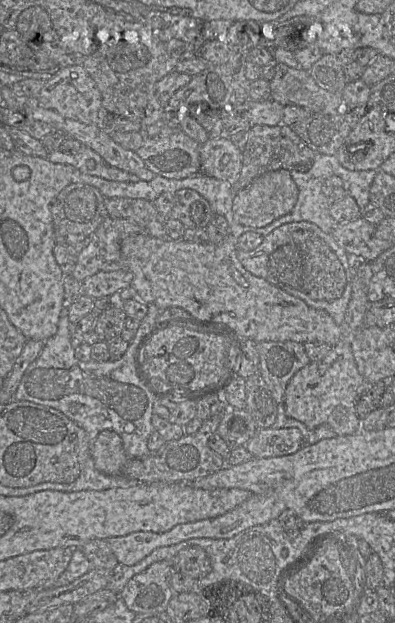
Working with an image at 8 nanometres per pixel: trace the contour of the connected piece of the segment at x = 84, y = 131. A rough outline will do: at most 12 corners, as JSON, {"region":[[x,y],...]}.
{"region":[[28,97],[23,114],[49,124],[140,180],[156,176],[136,152],[95,124],[63,117]]}

